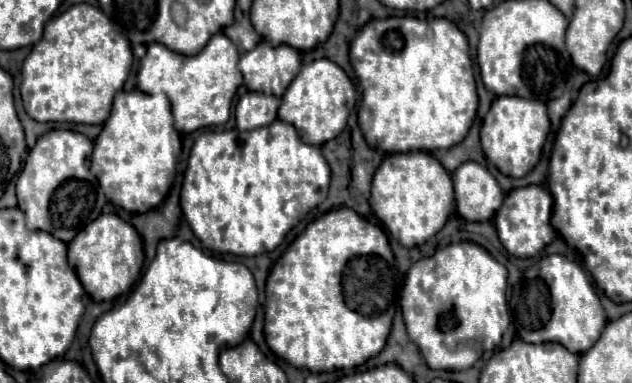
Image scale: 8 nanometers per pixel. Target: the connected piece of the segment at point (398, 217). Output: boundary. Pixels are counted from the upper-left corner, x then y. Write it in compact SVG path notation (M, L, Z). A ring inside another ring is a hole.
M429 152L389 154L373 176L369 202L375 216L401 246L421 246L445 226L453 210L451 174Z

